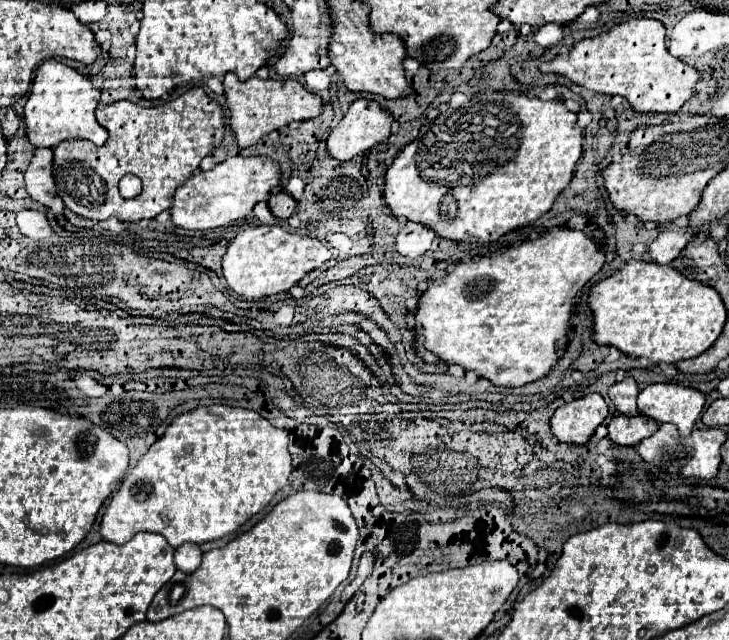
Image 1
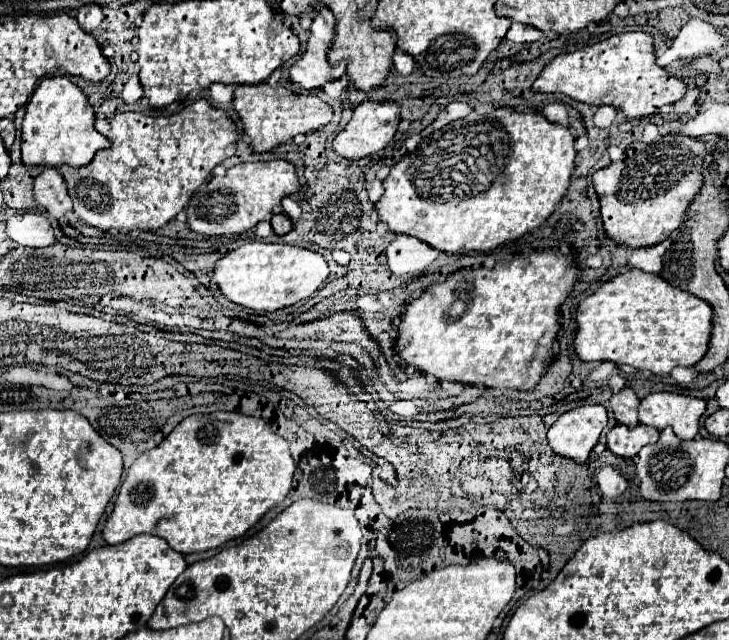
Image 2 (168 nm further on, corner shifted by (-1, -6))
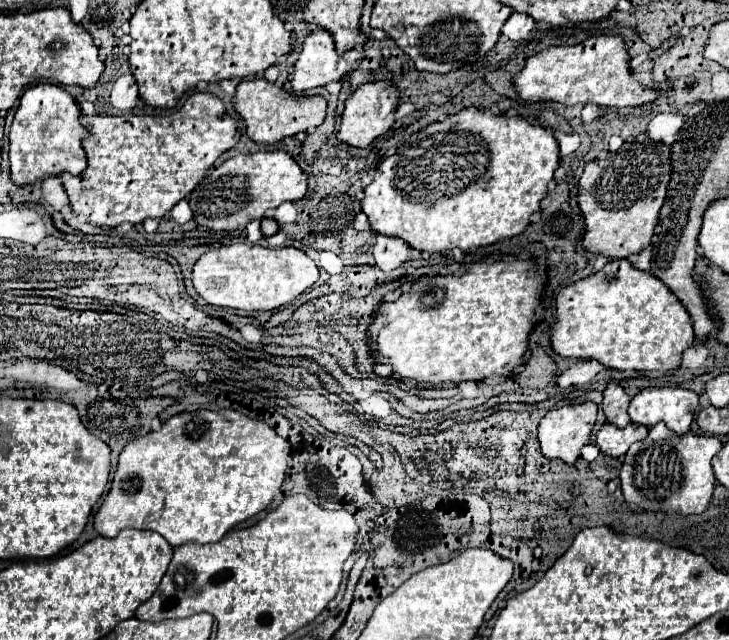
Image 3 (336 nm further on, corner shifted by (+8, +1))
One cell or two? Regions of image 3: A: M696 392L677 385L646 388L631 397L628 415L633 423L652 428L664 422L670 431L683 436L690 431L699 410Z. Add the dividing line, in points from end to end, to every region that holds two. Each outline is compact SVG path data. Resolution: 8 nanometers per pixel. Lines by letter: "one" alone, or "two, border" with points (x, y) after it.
A: one

